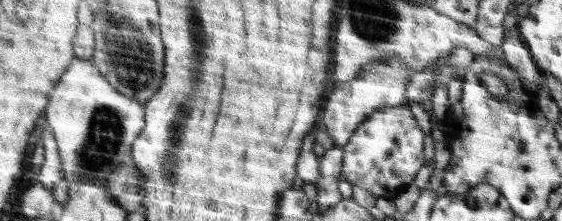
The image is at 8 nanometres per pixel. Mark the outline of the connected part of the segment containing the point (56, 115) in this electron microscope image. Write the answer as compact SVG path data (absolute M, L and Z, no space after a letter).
M75 56L50 95L50 102L46 107L46 127L50 128L55 136L63 178L67 182L79 182L81 178L107 179L114 169L130 160L129 153L132 152L134 141L145 129L145 105L118 91L105 75L101 74L92 59L85 60Z

